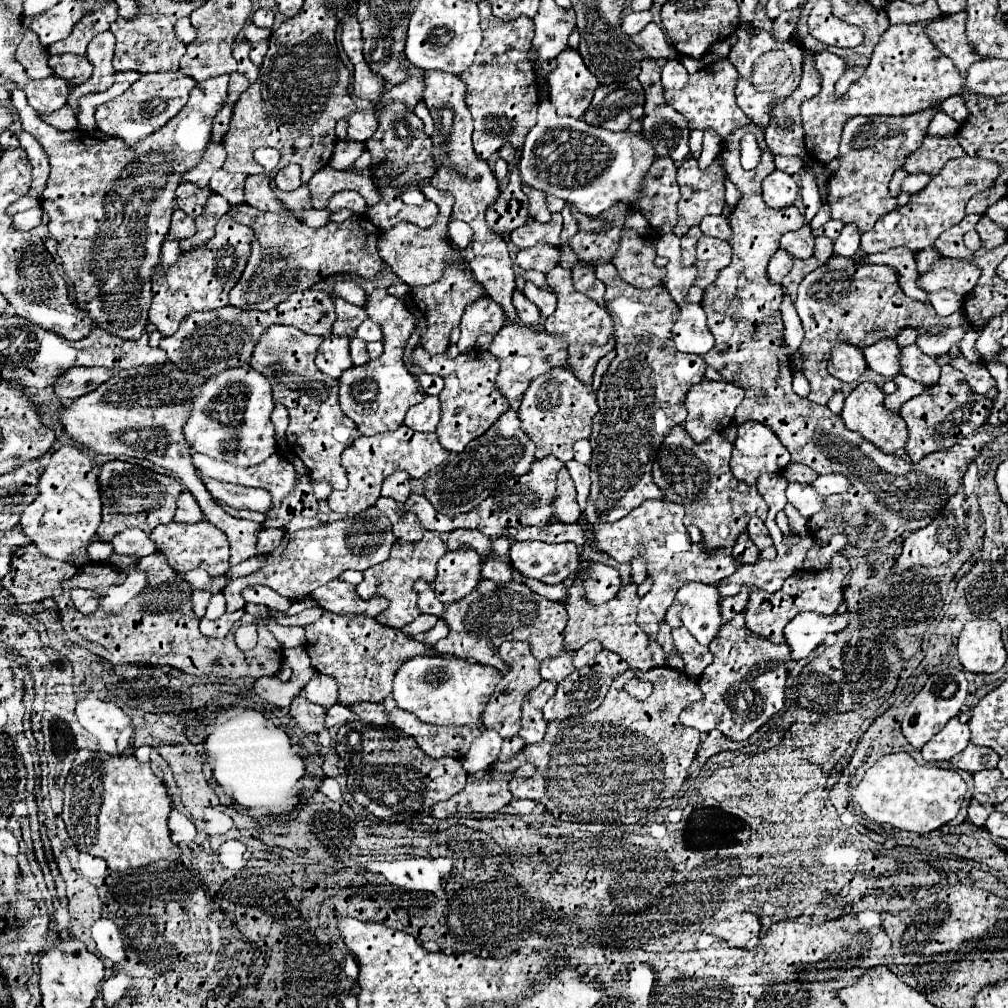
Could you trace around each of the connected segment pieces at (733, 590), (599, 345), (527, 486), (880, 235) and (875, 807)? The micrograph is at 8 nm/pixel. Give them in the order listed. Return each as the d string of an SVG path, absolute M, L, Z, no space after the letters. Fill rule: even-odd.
M768 515L764 523L766 523L766 527L768 527L768 531L770 531L770 537L772 537L772 541L774 541L774 547L776 547L776 551L778 551L776 559L774 559L774 561L764 561L764 559L760 559L760 561L756 561L754 565L742 565L742 567L738 567L738 571L736 571L734 575L730 575L726 581L718 583L718 589L722 589L722 597L738 595L742 585L746 585L746 587L756 587L756 589L762 589L762 591L768 591L768 593L776 593L776 591L782 587L784 579L790 577L790 573L796 573L796 571L802 569L802 561L804 561L808 549L810 549L812 543L814 543L812 537L800 537L798 543L794 543L794 545L784 545L784 543L782 543L784 535L782 535L782 531L778 529L774 517Z
M560 265L554 267L548 275L546 275L546 283L554 289L554 293L558 295L558 307L556 311L546 319L544 329L554 333L554 335L562 335L566 337L568 345L570 345L570 369L572 373L582 381L582 383L590 383L592 381L592 373L596 369L596 363L600 361L602 355L610 353L614 349L614 335L612 335L612 319L606 313L606 307L594 303L590 297L578 293L572 285L572 271L570 269L562 269Z
M548 455L542 457L538 461L532 463L532 469L526 475L508 479L502 487L498 487L486 501L482 501L478 505L478 509L472 509L470 513L462 513L458 517L446 517L434 511L434 507L430 505L430 501L426 501L426 497L412 493L406 501L406 509L416 513L418 519L422 521L422 525L430 531L456 531L456 529L478 529L482 533L486 533L490 539L496 539L500 535L504 535L504 529L516 527L544 527L548 523L554 523L554 513L550 509L552 499L556 497L556 473L562 467L562 463Z
M964 155L962 159L952 159L930 183L926 189L910 197L906 207L894 209L892 213L878 219L874 229L862 233L860 249L870 253L884 253L892 247L908 247L910 251L920 251L926 245L934 245L938 235L948 227L964 219L966 203L980 191L988 191L1000 173L1000 165L992 159L972 159Z
M894 753L878 759L864 773L854 797L864 815L876 823L886 823L902 831L930 833L958 815L966 789L964 779L956 771L922 767L908 753Z

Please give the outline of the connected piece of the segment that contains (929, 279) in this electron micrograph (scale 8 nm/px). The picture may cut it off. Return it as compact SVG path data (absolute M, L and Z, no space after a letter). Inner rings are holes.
M938 259L938 265L922 277L918 277L918 285L924 291L940 291L950 289L962 297L966 297L978 283L980 269L964 259Z

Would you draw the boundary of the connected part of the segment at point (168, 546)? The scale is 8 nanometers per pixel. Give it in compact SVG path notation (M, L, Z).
M174 521L170 525L158 525L158 529L150 533L150 539L158 545L158 551L166 555L170 567L178 573L204 569L208 575L224 575L230 567L230 547L226 535L208 521L200 521L198 525L182 525Z

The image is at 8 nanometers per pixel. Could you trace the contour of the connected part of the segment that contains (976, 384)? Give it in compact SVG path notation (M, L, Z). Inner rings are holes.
M958 346L957 348L951 348L949 353L953 357L951 365L966 375L966 381L968 381L970 389L976 395L982 395L982 397L988 397L988 399L994 401L998 389L996 389L996 381L990 377L990 373L986 367L968 363Z

